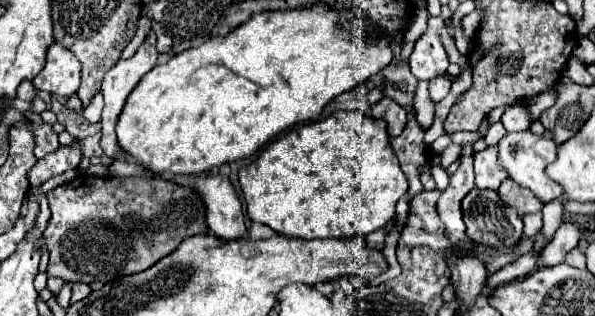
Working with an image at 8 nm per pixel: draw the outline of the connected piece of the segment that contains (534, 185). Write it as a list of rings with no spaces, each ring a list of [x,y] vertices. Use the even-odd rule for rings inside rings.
[[[529,129],[527,131],[513,131],[513,133],[507,133],[499,143],[499,157],[497,157],[497,163],[501,169],[507,171],[507,175],[521,187],[527,187],[535,193],[537,199],[541,199],[543,203],[549,203],[557,197],[563,195],[561,187],[551,181],[547,175],[545,175],[545,167],[549,163],[553,163],[557,159],[557,143],[551,141],[551,139],[545,139],[543,135],[535,135],[531,133]]]

